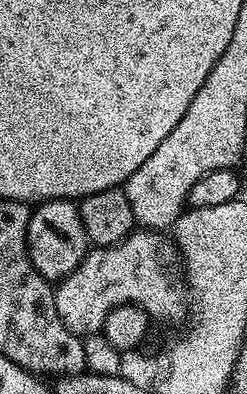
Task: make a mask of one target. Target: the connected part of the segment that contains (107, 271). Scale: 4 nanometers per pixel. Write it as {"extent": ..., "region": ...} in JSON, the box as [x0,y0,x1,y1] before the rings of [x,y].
{"extent":[55,230,186,338],"region":[[[134,230],[125,238],[122,242],[118,242],[114,246],[106,246],[105,248],[97,248],[93,247],[91,250],[84,253],[84,260],[80,263],[69,274],[69,276],[59,281],[55,285],[56,290],[56,309],[58,310],[58,314],[62,318],[62,322],[65,326],[70,329],[71,332],[75,332],[77,336],[83,338],[89,334],[96,334],[101,331],[104,327],[104,323],[106,322],[106,314],[110,314],[110,310],[114,310],[118,306],[122,306],[123,304],[137,304],[145,314],[150,317],[153,321],[161,320],[164,324],[176,324],[180,319],[185,319],[186,316],[186,281],[182,275],[182,261],[180,259],[179,251],[172,250],[172,253],[168,256],[168,264],[164,261],[164,256],[160,251],[164,248],[164,240],[159,231],[156,230]]]}

